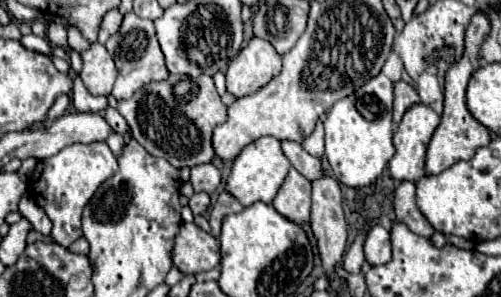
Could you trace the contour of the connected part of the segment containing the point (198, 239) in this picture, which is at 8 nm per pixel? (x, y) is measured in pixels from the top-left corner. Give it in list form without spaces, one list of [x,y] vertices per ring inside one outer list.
[[[182,223],[174,239],[172,263],[184,275],[214,269],[220,263],[220,245],[210,233],[202,231],[194,223]]]

